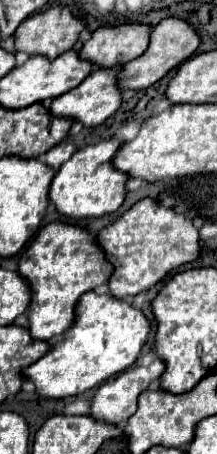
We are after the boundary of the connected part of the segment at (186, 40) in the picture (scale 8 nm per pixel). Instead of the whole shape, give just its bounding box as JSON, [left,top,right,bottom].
[118,18,200,90]

